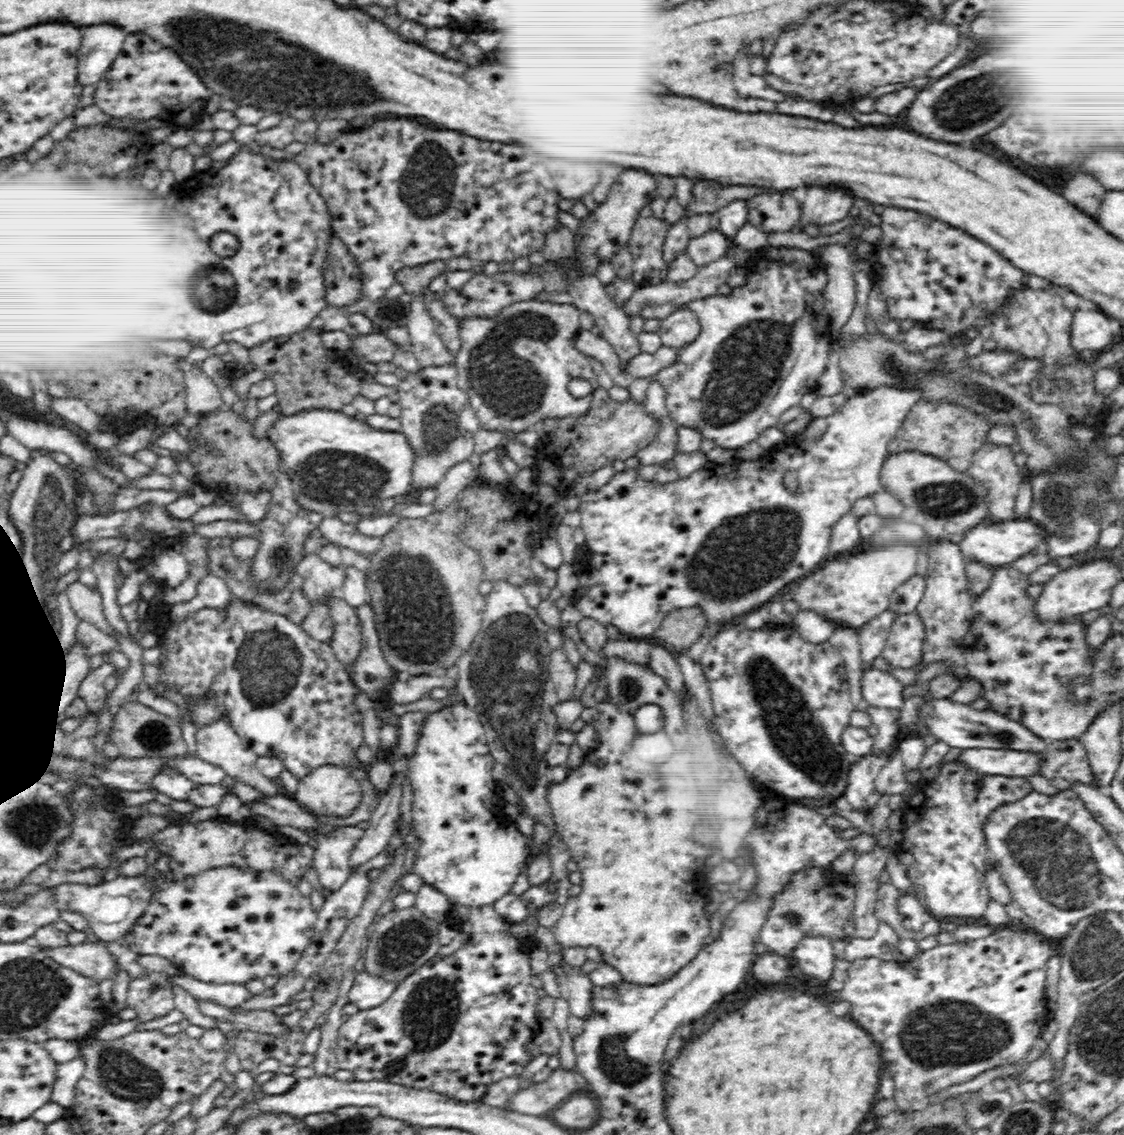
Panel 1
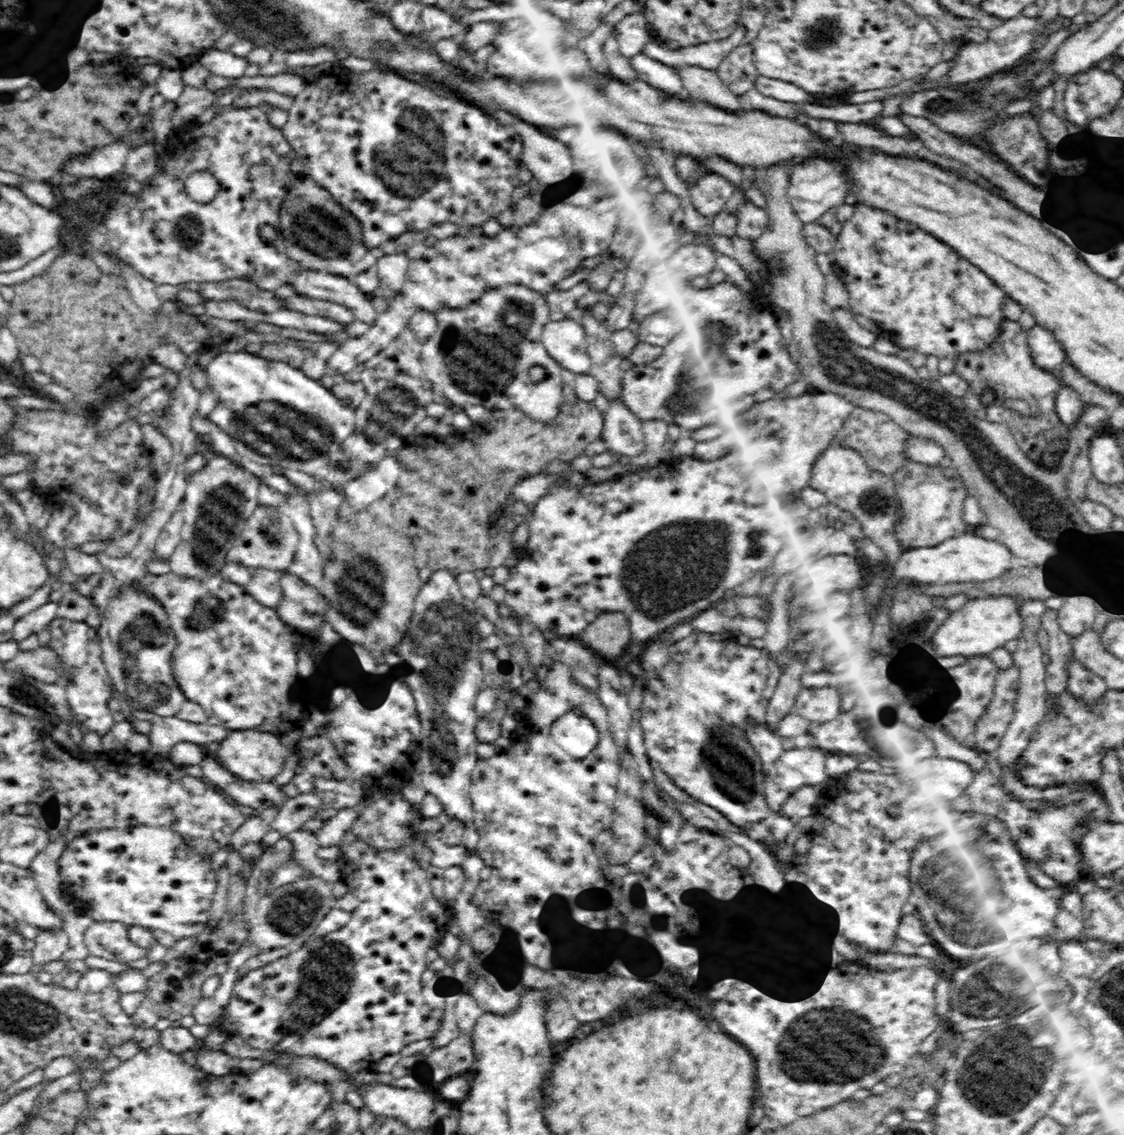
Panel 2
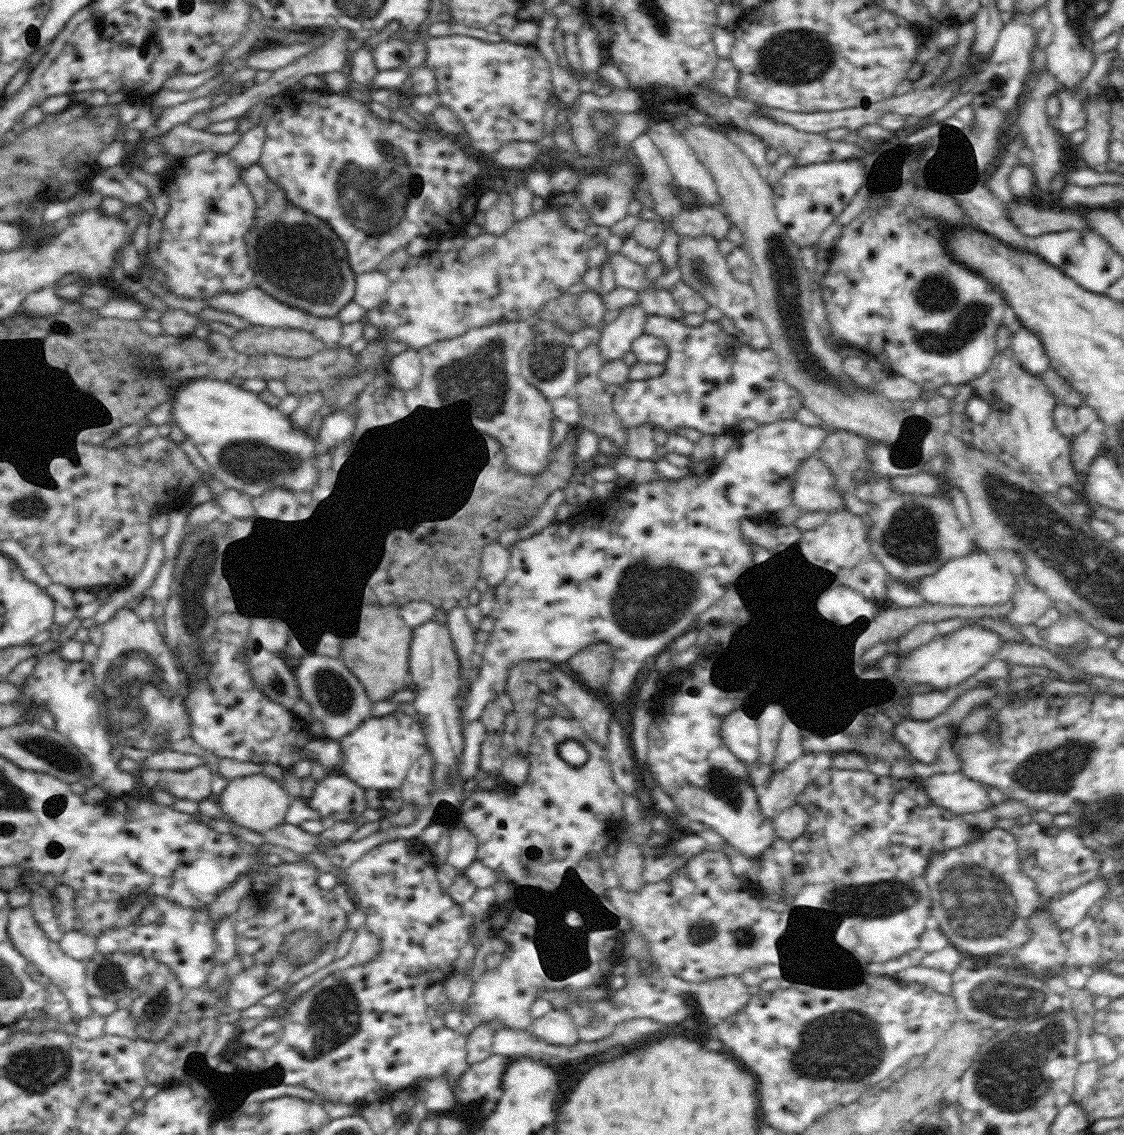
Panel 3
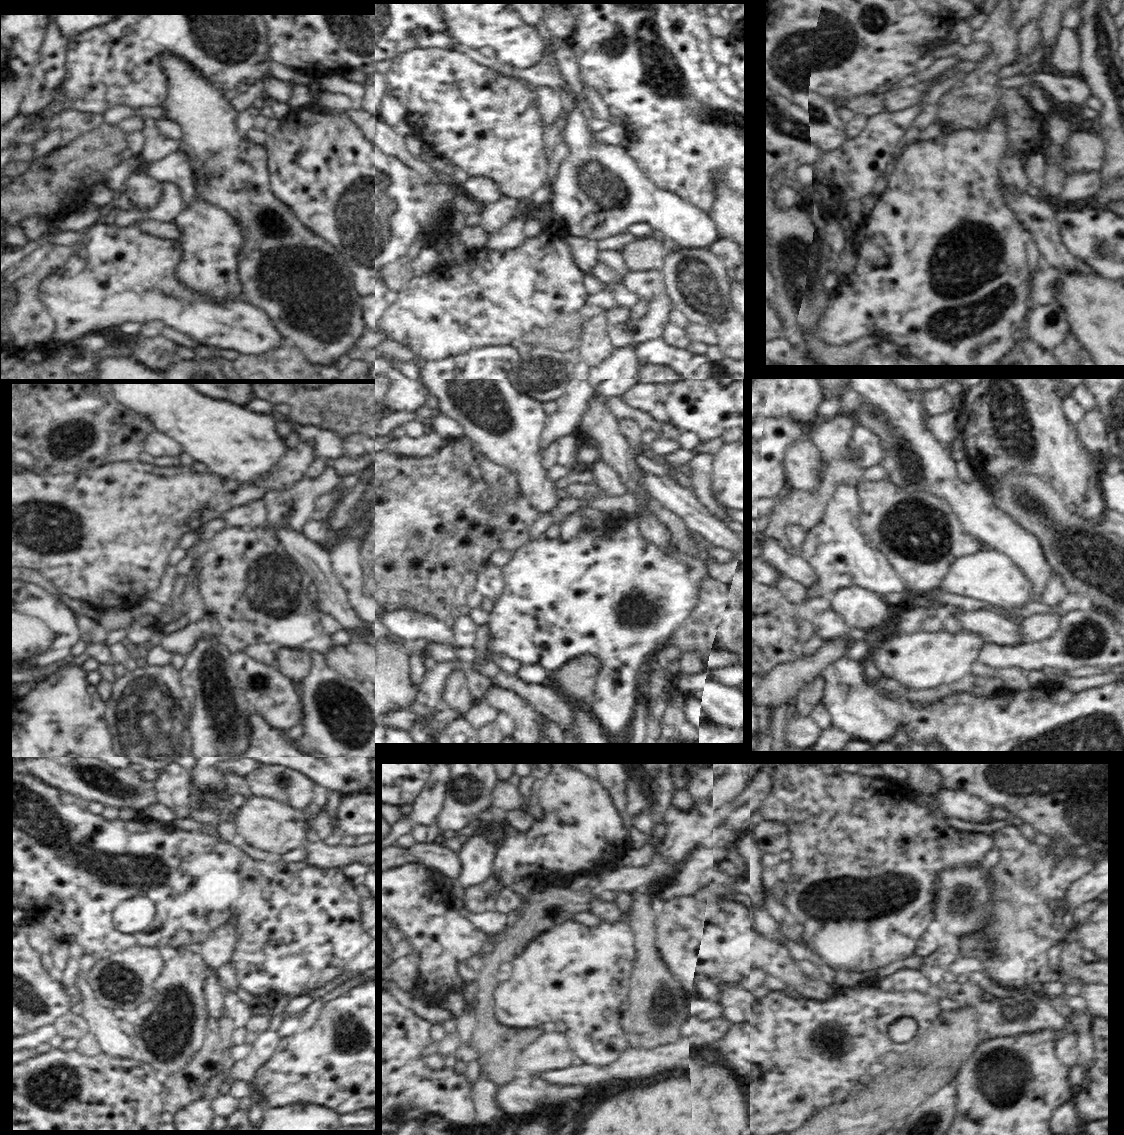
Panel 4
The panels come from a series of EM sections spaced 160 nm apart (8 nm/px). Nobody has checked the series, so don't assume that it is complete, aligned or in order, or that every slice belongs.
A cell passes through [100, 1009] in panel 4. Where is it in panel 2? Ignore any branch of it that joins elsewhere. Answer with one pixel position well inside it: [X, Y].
[15, 890]

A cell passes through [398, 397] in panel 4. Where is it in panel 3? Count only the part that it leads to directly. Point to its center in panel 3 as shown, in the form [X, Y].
[406, 368]

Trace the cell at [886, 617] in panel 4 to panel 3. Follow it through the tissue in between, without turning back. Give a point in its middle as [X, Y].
[843, 605]

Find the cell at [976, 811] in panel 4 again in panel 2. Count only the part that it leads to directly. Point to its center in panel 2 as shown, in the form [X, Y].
[950, 778]

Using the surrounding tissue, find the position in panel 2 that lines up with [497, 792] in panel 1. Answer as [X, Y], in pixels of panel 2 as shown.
[412, 757]

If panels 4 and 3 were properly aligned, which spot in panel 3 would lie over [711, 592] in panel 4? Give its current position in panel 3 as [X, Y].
[720, 595]

